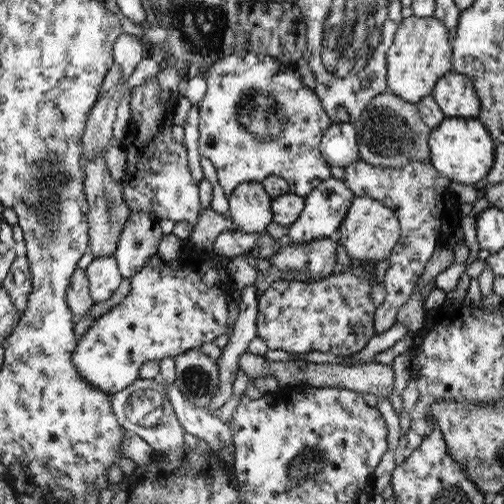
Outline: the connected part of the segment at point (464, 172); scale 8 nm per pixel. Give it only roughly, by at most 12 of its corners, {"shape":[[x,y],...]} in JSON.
{"shape":[[446,117],[429,136],[434,168],[460,184],[489,174],[484,121]]}

